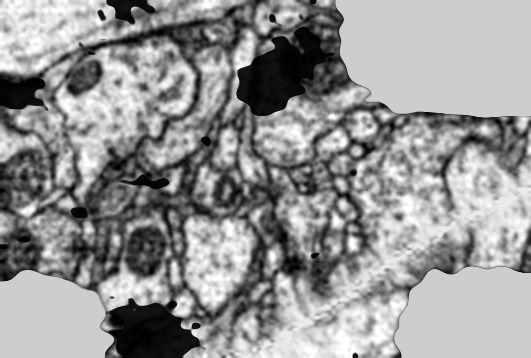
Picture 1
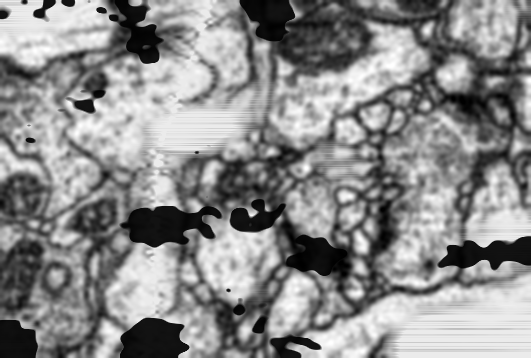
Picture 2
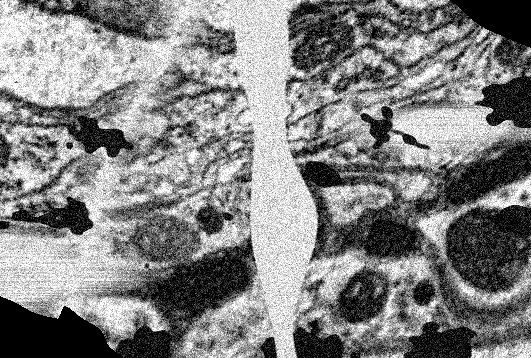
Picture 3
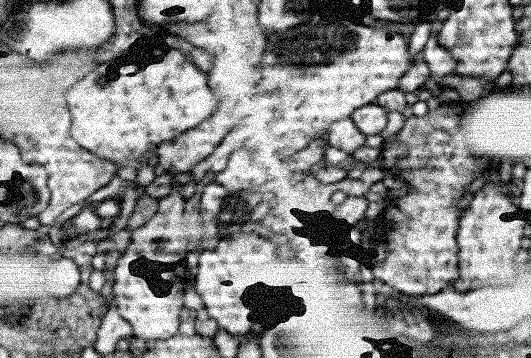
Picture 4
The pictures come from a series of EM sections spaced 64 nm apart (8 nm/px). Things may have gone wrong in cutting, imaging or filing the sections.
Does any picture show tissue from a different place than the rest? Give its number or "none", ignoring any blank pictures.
3

